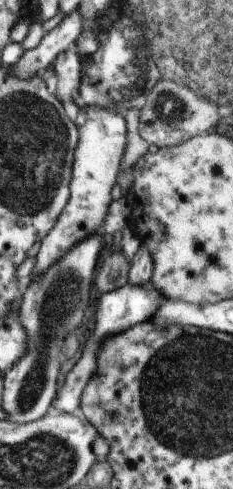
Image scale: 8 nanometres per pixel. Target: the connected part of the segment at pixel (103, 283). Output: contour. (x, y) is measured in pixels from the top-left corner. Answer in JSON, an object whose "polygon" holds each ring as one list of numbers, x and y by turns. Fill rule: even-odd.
{"polygon":[[121,252,112,253,100,262,96,276,93,277,96,289,103,294,121,288,127,283,128,270,129,262]]}

